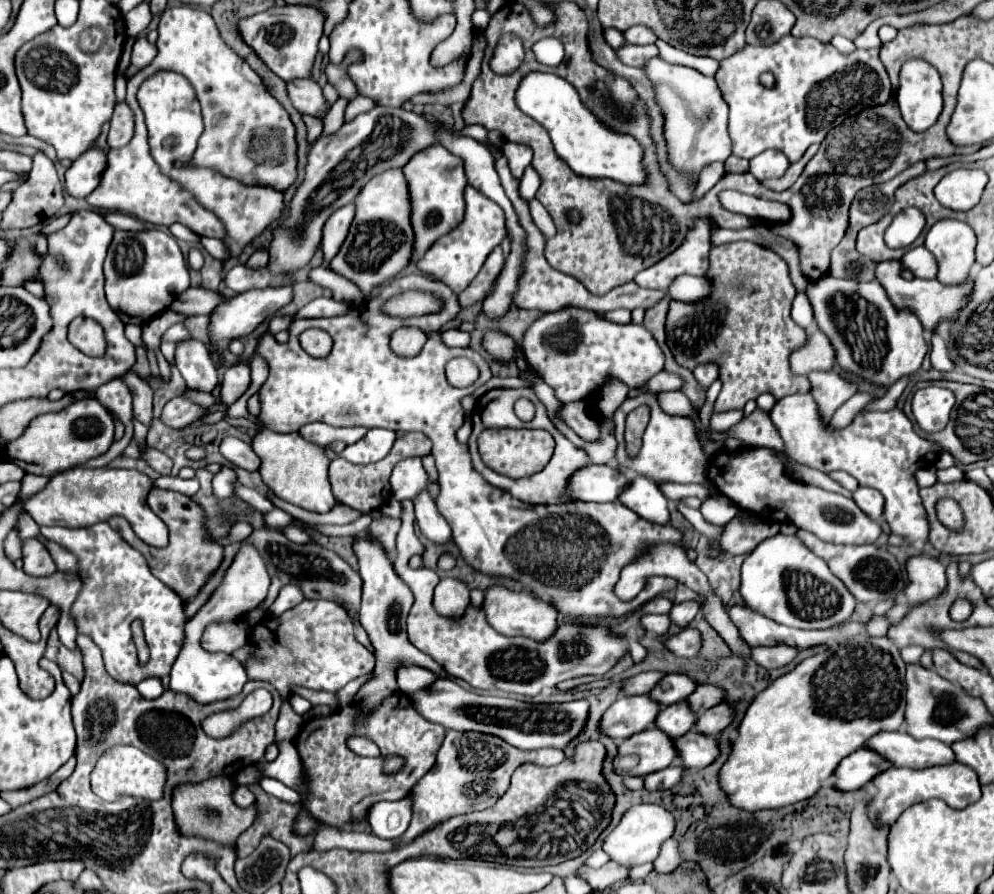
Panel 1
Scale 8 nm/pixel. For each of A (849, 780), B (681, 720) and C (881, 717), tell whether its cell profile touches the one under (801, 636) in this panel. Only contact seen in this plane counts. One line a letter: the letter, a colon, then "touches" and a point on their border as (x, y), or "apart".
A: apart
B: apart
C: touches (845, 640)

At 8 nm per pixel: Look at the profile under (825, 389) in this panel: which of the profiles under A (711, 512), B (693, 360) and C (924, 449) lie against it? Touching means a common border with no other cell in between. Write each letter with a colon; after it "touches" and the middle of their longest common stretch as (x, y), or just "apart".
A: apart
B: touches (810, 383)
C: touches (817, 409)

